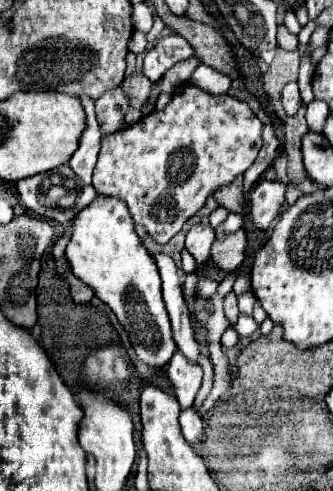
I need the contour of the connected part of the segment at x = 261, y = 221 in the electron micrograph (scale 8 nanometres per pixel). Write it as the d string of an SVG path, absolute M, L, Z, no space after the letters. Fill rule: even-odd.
M261 180L251 192L251 222L255 228L269 228L271 222L279 216L281 206L285 204L287 184L279 180Z

